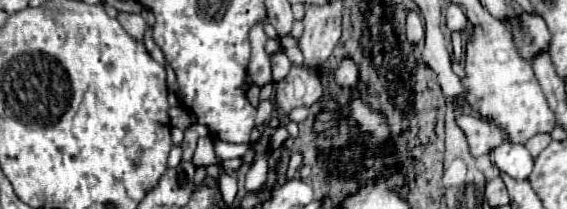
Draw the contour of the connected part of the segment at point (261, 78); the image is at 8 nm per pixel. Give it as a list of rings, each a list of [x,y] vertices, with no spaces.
[[[257,24],[251,30],[251,64],[249,64],[249,74],[257,86],[271,84],[271,64],[269,64],[269,54],[265,52],[265,42],[267,34],[263,30],[263,24]]]

